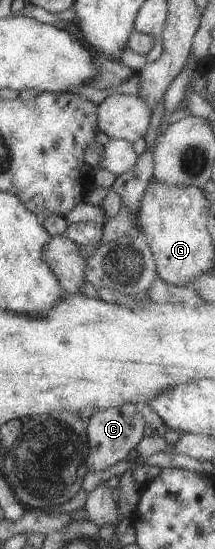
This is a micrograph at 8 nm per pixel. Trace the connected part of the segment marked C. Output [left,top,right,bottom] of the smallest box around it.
[85,403,145,472]

